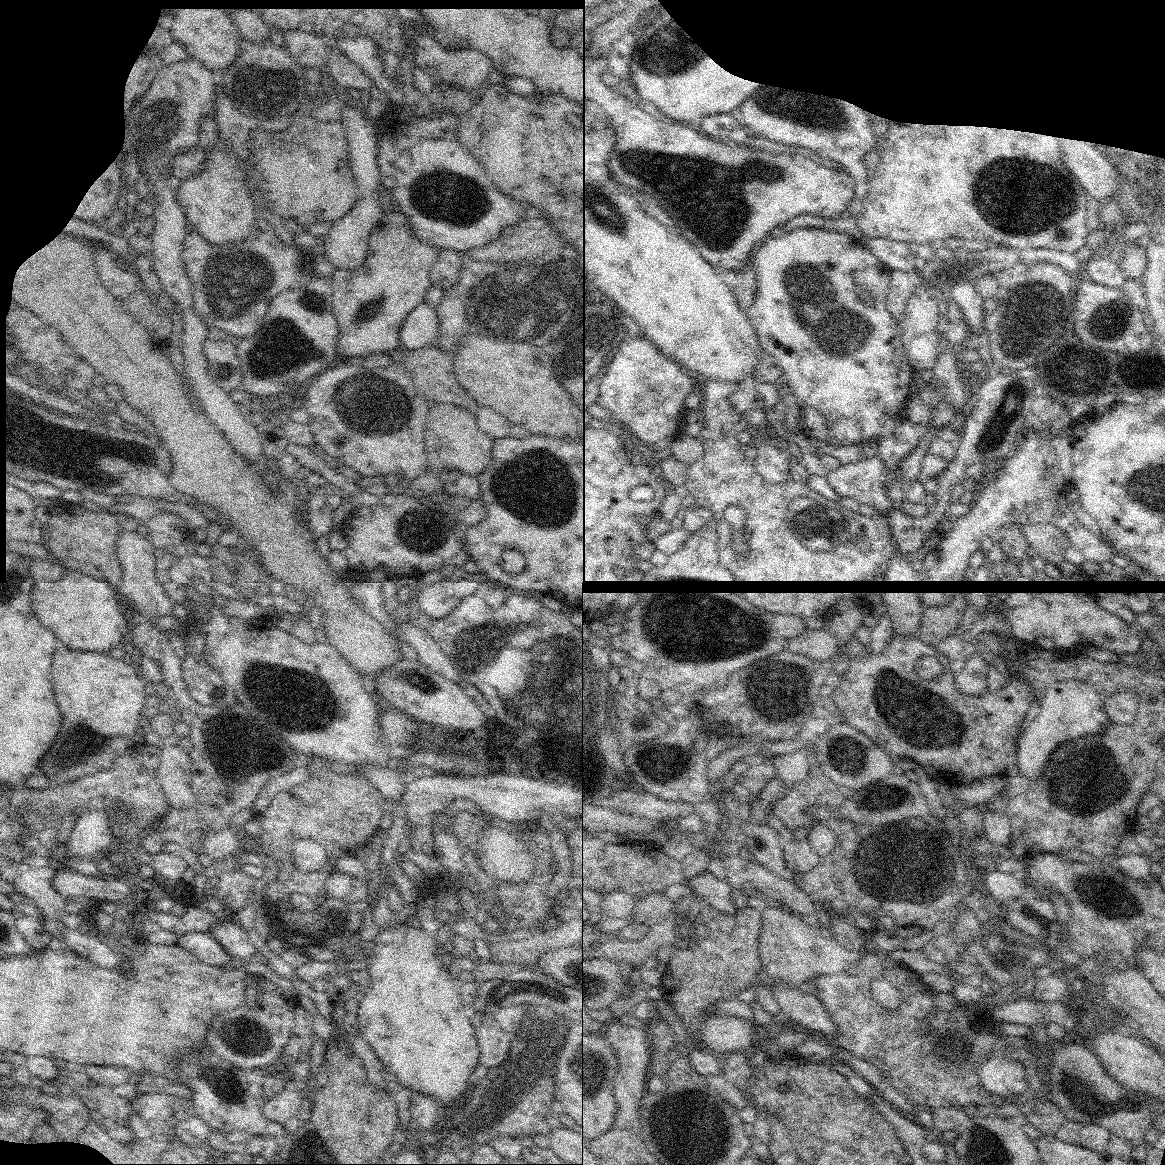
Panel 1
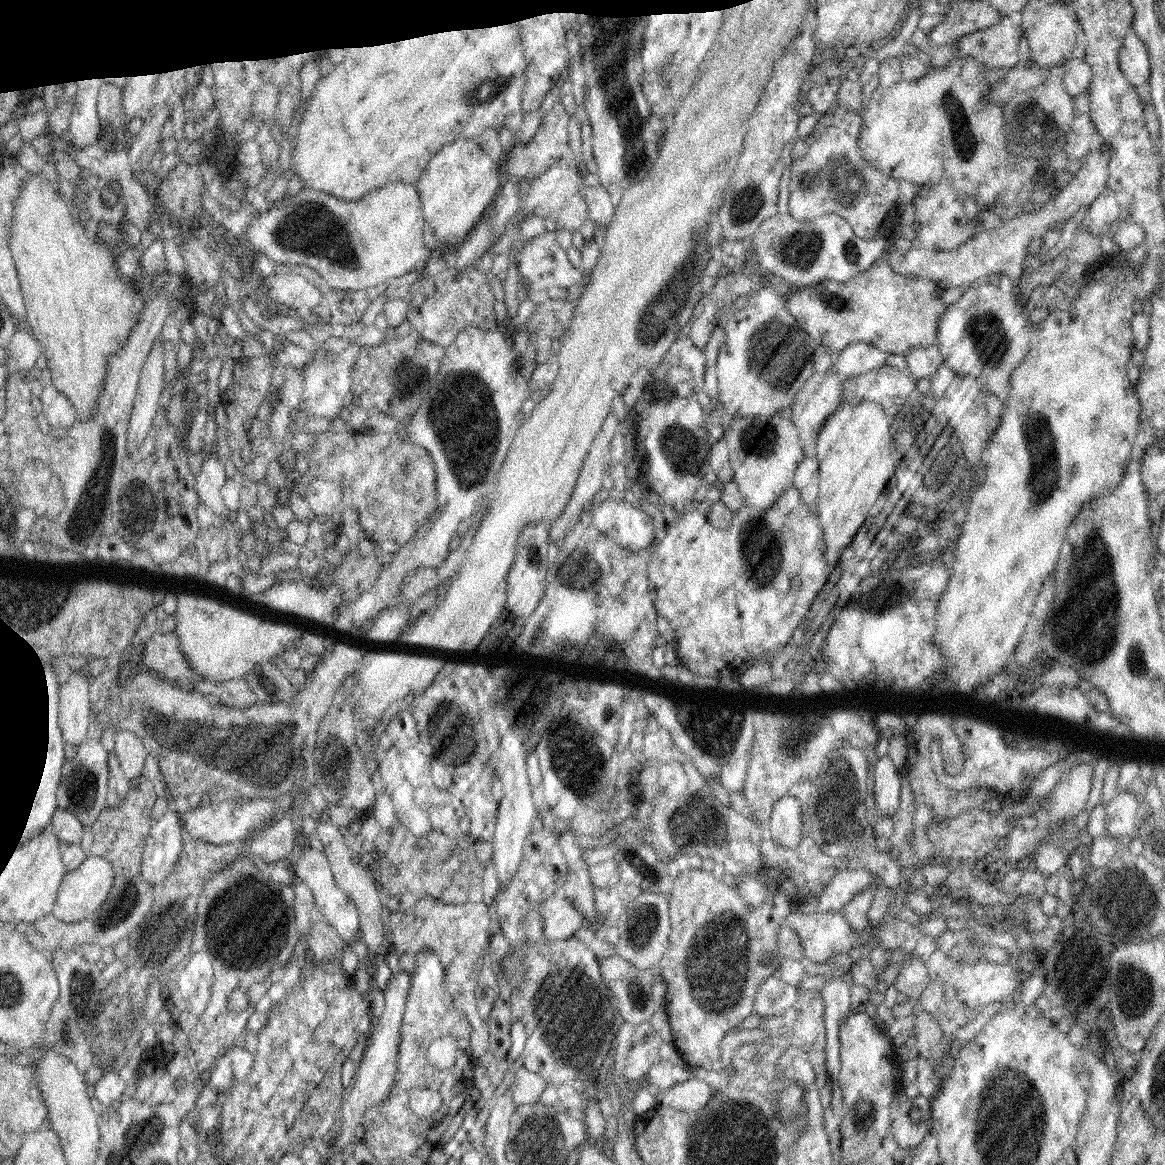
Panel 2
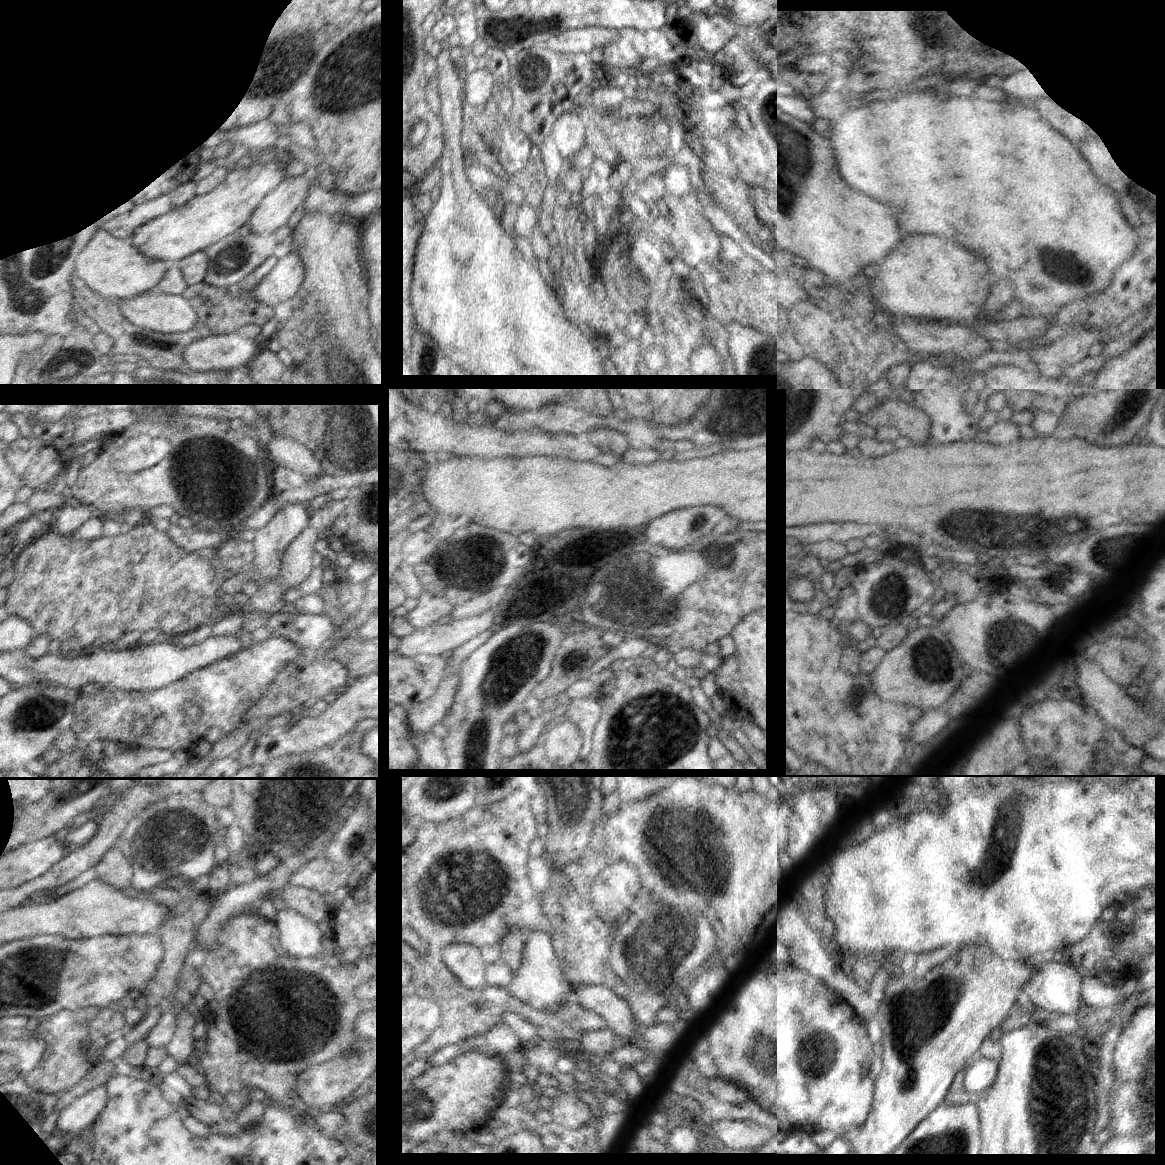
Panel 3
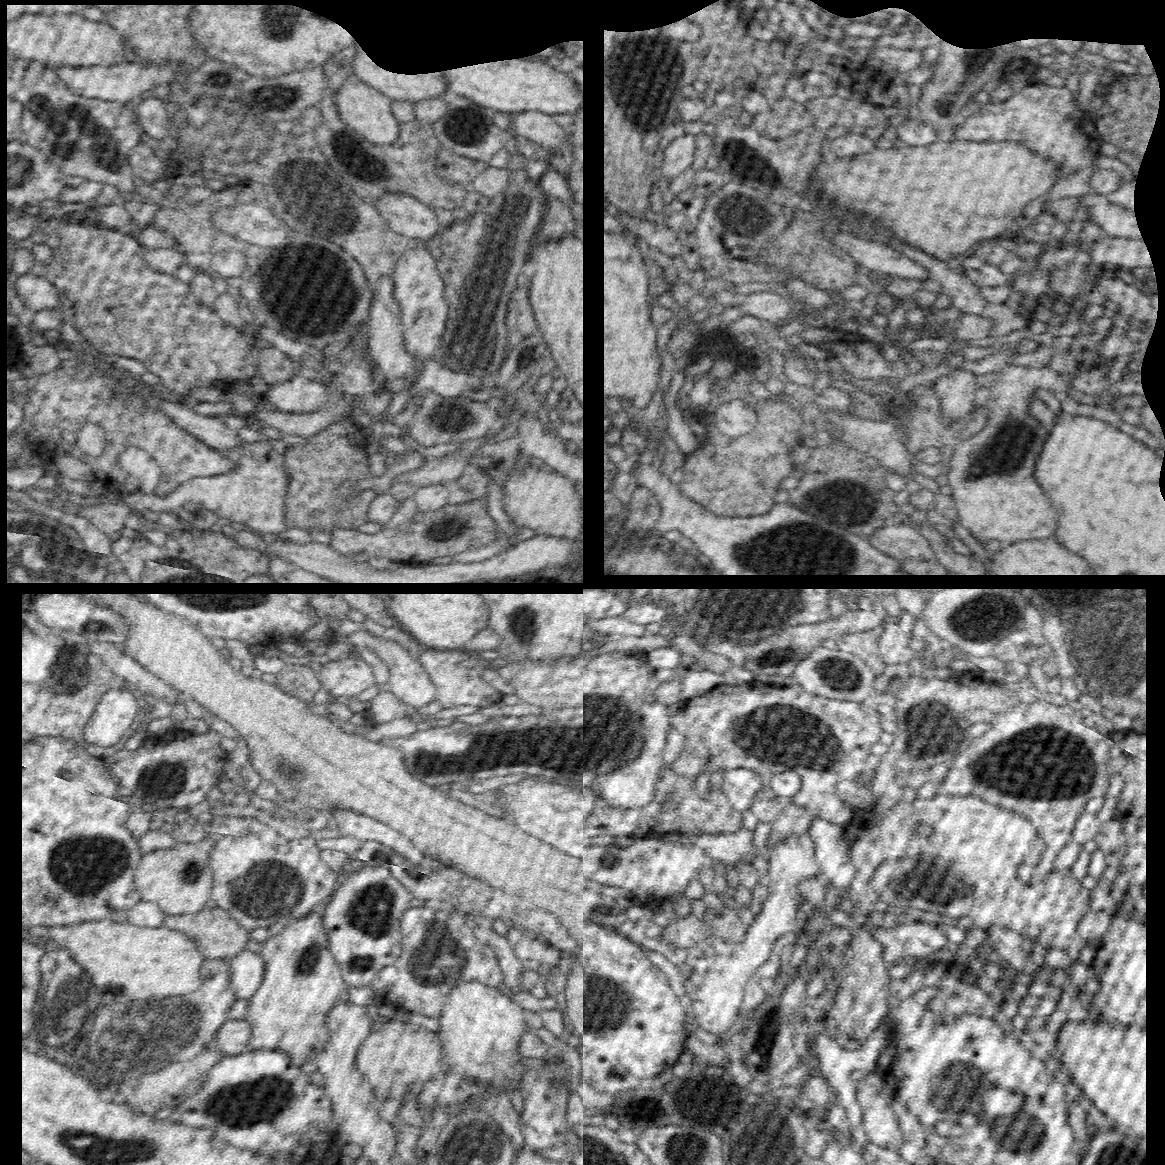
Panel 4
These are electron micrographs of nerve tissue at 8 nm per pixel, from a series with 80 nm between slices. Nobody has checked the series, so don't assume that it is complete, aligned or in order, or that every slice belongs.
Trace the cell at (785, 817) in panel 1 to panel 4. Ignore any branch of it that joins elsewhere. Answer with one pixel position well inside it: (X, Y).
(864, 644)

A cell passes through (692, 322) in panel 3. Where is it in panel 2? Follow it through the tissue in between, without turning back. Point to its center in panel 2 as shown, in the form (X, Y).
(391, 503)

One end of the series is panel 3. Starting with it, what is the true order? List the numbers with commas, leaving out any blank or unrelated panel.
3, 2, 4, 1

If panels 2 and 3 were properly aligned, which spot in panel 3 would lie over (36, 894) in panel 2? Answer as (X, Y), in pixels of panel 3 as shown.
(118, 281)

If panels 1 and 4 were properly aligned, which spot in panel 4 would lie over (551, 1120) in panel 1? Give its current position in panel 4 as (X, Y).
(441, 247)

